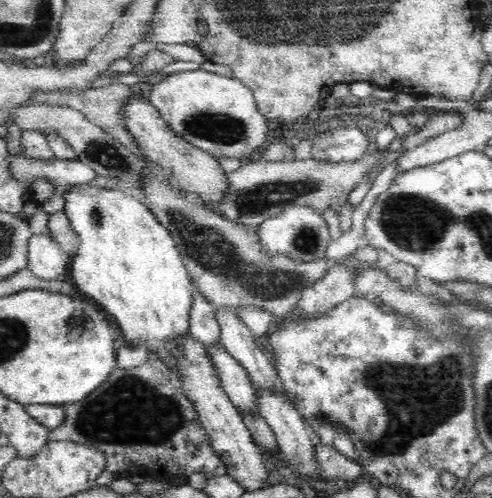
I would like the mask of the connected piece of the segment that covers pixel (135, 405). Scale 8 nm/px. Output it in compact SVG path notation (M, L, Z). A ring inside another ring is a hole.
M143 364L133 369L117 368L107 382L89 397L77 403L65 404L65 419L59 427L48 429L47 442L69 440L101 450L106 455L105 472L113 474L113 479L141 474L147 479L169 481L188 478L191 473L205 473L208 479L215 476L221 458L210 442L210 437L202 426L198 413L187 396L165 371Z

